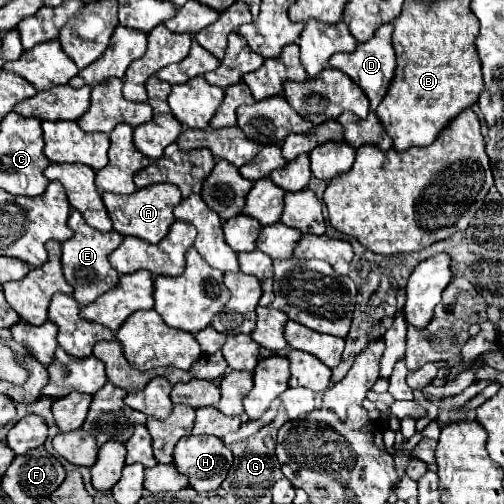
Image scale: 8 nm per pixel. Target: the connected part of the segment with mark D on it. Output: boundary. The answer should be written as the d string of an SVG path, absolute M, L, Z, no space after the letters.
M392 24L380 26L376 30L376 34L368 42L358 44L354 52L334 54L330 58L330 68L342 70L344 74L348 74L364 90L364 94L370 100L370 110L376 110L382 96L386 94L386 90L392 82L392 76L394 76L394 66L396 66L396 56L394 56L394 48L392 48Z

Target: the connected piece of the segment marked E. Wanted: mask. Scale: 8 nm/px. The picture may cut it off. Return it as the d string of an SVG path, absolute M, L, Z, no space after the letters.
M74 210L68 218L68 228L74 230L74 236L70 240L66 240L62 244L62 270L64 270L64 278L66 282L74 288L74 300L80 306L86 306L90 302L94 302L98 296L102 296L104 292L112 290L118 282L118 272L110 266L108 262L108 254L112 250L118 248L118 244L122 242L122 234L118 234L116 230L110 232L100 232L90 228L82 214L78 210Z

